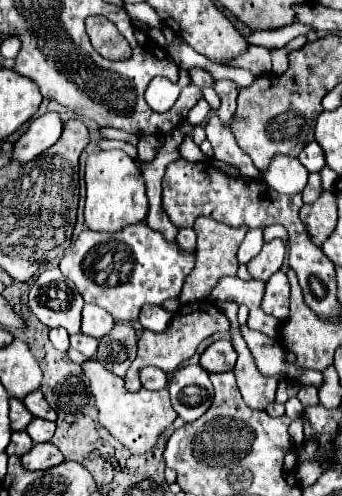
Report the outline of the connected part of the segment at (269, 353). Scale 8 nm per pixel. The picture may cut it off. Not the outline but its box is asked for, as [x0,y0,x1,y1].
[243,324,322,385]

